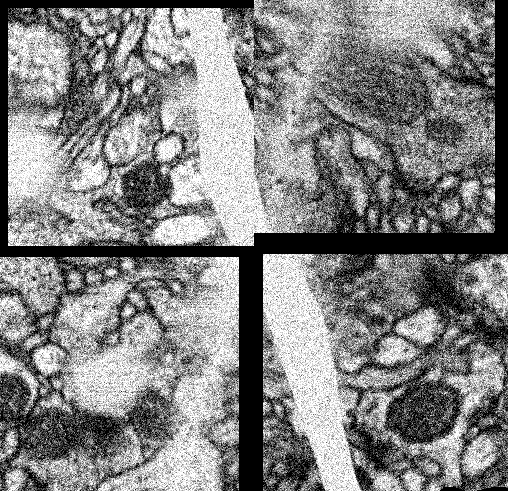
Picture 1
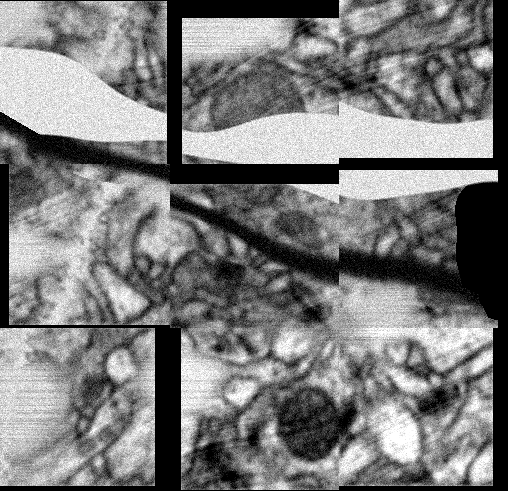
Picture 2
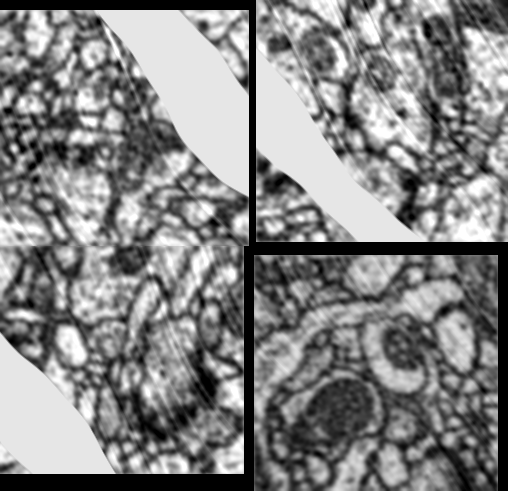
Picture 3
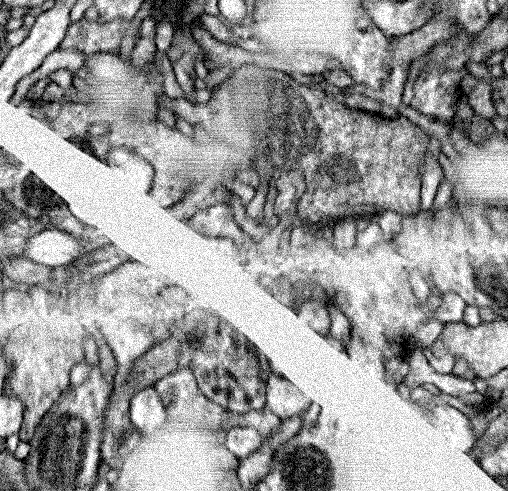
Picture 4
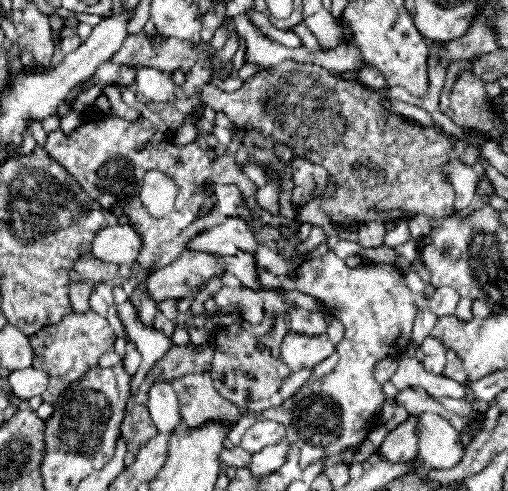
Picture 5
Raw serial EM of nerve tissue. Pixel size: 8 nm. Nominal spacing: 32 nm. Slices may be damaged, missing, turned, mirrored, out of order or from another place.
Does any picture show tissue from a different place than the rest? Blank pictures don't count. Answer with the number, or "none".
3

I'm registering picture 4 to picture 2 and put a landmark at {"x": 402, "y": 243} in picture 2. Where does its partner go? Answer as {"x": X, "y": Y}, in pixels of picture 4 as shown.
{"x": 445, "y": 187}

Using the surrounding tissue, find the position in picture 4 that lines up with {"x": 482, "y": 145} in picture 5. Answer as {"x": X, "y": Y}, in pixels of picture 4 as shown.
{"x": 446, "y": 131}

